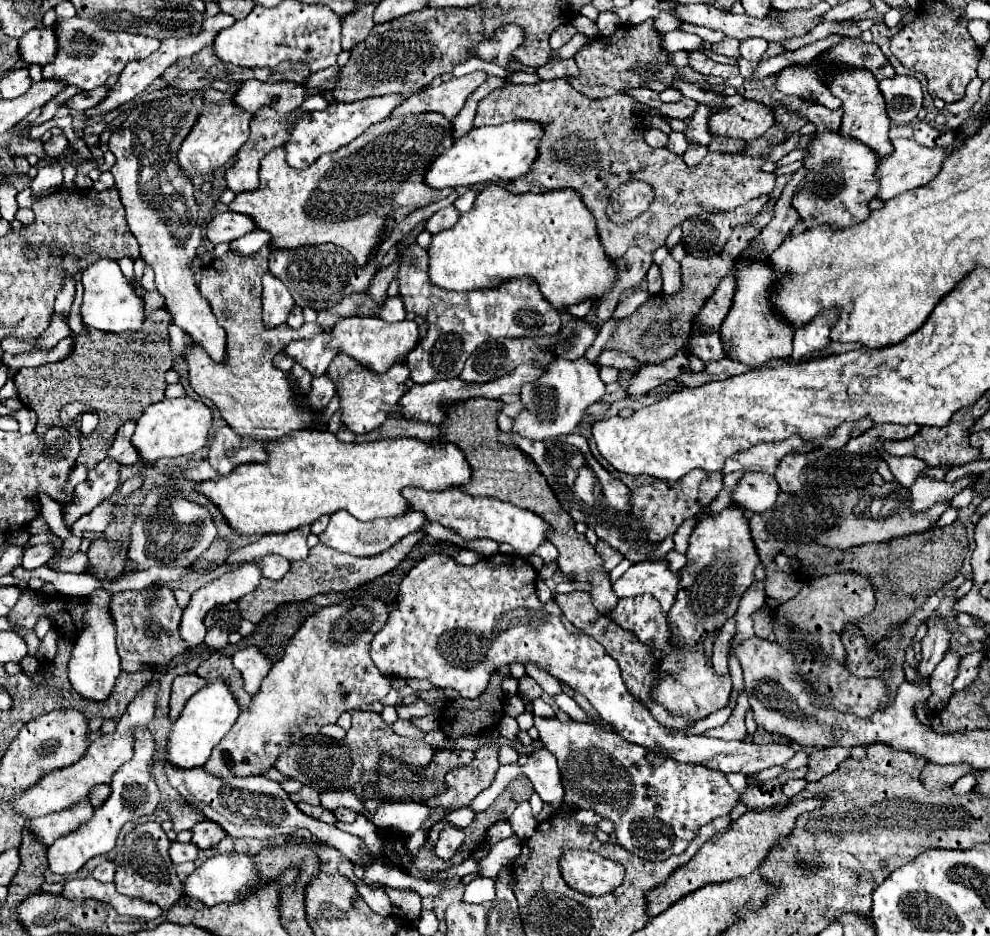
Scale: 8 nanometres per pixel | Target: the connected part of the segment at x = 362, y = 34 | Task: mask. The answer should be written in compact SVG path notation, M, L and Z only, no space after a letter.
M374 5L362 7L360 11L354 11L352 15L348 15L342 23L342 47L344 49L352 49L354 45L358 45L360 41L364 41L368 37L368 33L374 27Z

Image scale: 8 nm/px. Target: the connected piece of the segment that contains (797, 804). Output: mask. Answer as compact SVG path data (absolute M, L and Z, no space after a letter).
M810 797L810 799L792 801L792 803L782 805L782 807L772 807L772 809L762 809L762 811L750 809L740 819L736 819L732 823L732 827L728 827L728 831L722 831L720 835L714 835L692 857L690 863L686 863L684 867L678 867L668 877L668 883L664 883L664 887L656 887L656 891L652 891L652 895L648 895L648 911L650 911L650 915L652 917L660 915L670 905L674 905L678 899L682 899L684 895L688 895L688 893L692 893L692 891L696 891L696 889L700 889L704 885L724 883L724 881L730 881L730 879L736 879L736 877L750 875L768 857L768 853L774 849L774 845L778 845L788 835L792 835L792 831L796 827L796 819L806 811L814 811L814 809L822 807L824 801L826 801L824 797L816 797L816 799Z

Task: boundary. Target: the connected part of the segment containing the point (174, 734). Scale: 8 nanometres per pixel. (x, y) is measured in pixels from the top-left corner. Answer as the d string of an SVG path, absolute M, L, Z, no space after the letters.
M218 679L214 683L204 685L196 695L188 699L180 719L172 725L166 759L172 765L184 767L184 769L202 767L208 761L210 749L214 749L214 745L218 745L220 739L232 729L238 715L240 715L240 705L226 681Z

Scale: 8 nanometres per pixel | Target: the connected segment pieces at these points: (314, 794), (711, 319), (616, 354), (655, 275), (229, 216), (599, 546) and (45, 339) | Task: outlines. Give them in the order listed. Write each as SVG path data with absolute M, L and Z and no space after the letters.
M304 787L300 793L290 793L290 799L296 801L306 801L306 803L312 803L312 805L320 805L320 795L318 791L312 791L310 787Z
M730 273L720 281L720 287L716 289L716 293L708 299L708 303L696 315L694 333L716 331L720 327L720 323L724 321L724 317L726 317L726 313L728 313L728 309L732 305L734 289L736 289L736 283L734 283L734 275Z
M602 351L600 357L598 357L598 363L600 365L610 365L610 367L616 367L616 369L630 369L632 373L638 373L638 367L640 363L636 359L632 359L630 355L622 353L622 351Z
M656 263L650 267L646 279L648 279L648 291L650 291L650 295L656 295L656 293L662 291L662 275L660 275L660 267Z
M226 211L226 213L218 213L210 223L208 223L208 233L206 237L218 245L224 241L234 241L240 239L242 235L250 233L258 229L254 219L244 215L244 213L234 213L234 211Z
M598 539L598 543L596 543L596 551L598 551L598 555L604 559L604 569L606 571L612 571L622 559L624 559L624 555L618 551L618 549L614 549L614 547L610 547L606 541L602 541L602 539Z
M64 313L54 315L48 331L44 331L44 335L42 335L42 339L38 341L36 347L40 347L40 349L50 349L50 347L54 347L60 339L66 339L66 337L70 337L70 335L72 335L72 329L70 329L70 325L68 325L68 315L64 315Z

